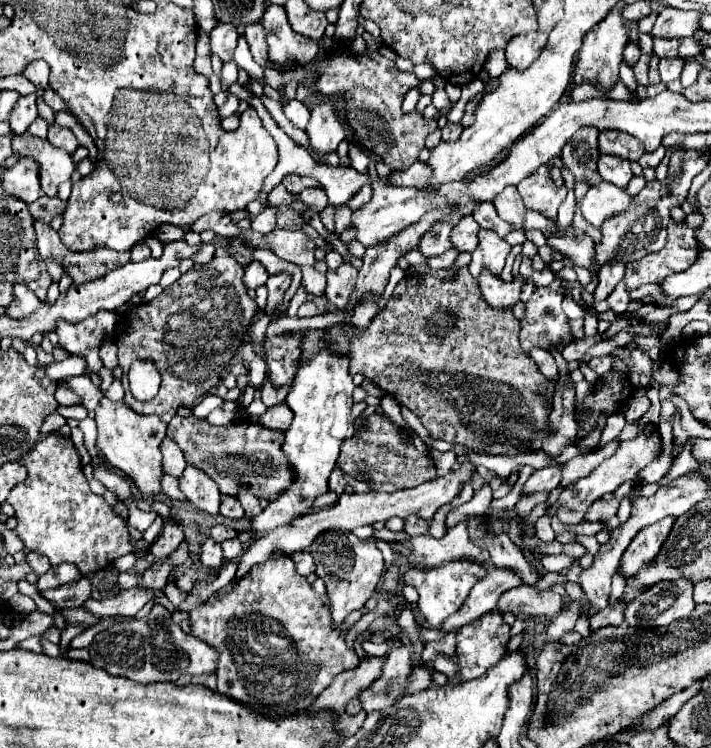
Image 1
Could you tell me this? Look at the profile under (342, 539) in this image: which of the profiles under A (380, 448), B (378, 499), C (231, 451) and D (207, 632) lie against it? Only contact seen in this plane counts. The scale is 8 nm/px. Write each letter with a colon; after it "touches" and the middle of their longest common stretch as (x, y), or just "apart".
A: apart
B: touches (328, 531)
C: apart
D: touches (331, 616)

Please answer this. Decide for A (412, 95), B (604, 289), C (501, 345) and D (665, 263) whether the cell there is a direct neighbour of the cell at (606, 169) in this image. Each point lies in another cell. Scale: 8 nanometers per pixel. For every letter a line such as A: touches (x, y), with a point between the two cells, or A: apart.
A: apart
B: apart
C: apart
D: apart

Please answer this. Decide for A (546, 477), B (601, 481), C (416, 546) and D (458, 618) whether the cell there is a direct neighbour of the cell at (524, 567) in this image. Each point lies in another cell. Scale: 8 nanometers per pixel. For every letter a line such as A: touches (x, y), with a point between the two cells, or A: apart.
A: apart
B: apart
C: touches (476, 543)
D: touches (512, 570)

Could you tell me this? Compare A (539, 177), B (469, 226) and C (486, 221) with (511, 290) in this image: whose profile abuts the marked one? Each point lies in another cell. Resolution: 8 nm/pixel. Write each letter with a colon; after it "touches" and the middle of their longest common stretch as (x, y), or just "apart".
A: apart
B: apart
C: apart

